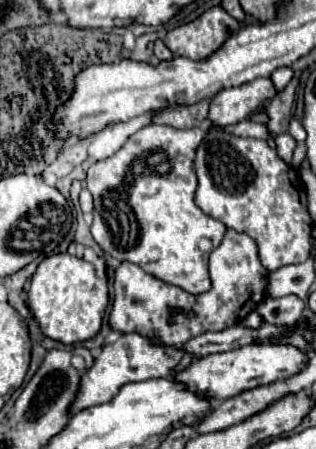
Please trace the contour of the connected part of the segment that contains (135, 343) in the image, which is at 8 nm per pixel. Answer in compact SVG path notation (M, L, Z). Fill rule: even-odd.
M124 333L114 343L102 347L102 353L96 357L92 369L88 369L86 375L82 377L80 391L78 391L76 401L72 403L70 411L78 413L86 407L106 403L126 383L168 377L168 375L172 375L172 369L180 363L180 359L182 359L182 351L176 347L162 347L158 343L150 343L146 337L142 337L138 333Z

